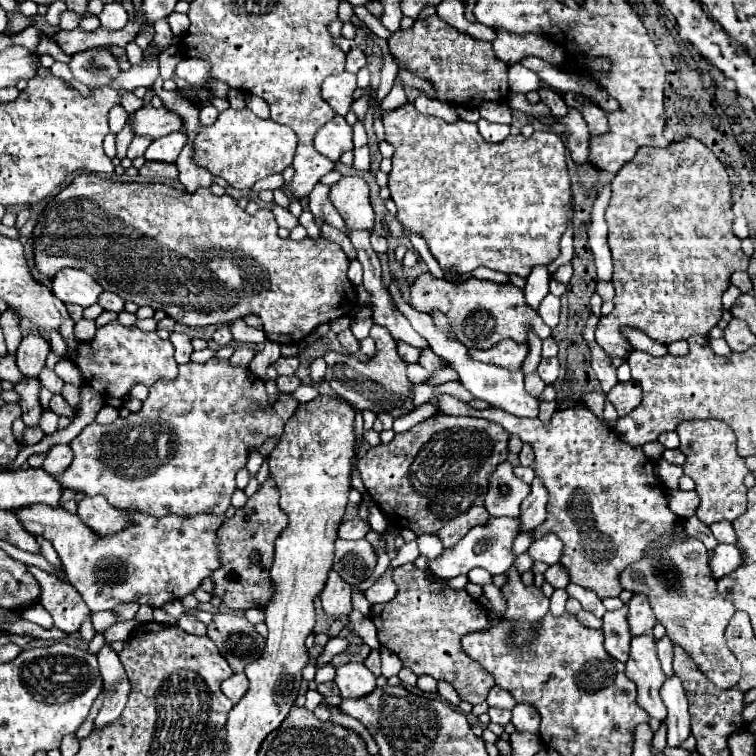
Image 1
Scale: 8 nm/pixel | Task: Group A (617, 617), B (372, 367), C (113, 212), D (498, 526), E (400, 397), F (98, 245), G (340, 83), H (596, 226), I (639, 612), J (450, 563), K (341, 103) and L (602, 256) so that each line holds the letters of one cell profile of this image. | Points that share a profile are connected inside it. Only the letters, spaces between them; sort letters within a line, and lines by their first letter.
A
B E
C F
D J
G K
H L
I

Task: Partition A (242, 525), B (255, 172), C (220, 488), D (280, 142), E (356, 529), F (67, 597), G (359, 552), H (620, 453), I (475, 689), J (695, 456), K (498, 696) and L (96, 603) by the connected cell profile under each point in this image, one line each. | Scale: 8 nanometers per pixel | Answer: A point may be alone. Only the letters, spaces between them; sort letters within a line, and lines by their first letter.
A
B D
C
E
F
G
H
I
J
K
L

